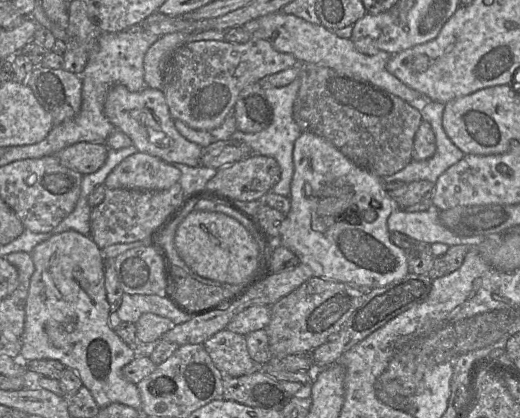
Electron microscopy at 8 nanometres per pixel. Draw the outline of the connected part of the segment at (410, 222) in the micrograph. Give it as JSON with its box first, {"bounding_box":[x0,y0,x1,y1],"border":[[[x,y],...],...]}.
{"bounding_box":[387,209,484,246],"border":[[[394,209],[387,220],[390,233],[400,232],[419,243],[443,243],[448,246],[478,246],[484,236],[458,236],[446,228],[439,220],[439,210],[405,212]]]}

